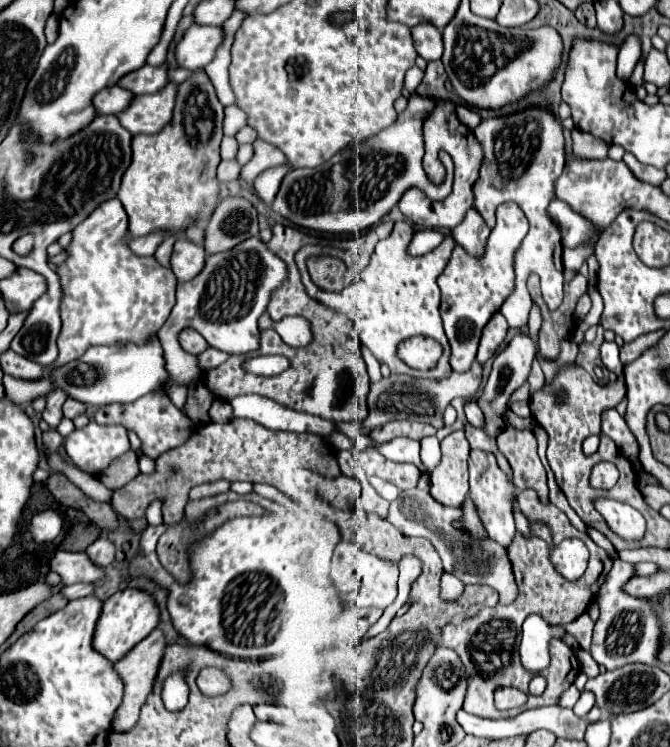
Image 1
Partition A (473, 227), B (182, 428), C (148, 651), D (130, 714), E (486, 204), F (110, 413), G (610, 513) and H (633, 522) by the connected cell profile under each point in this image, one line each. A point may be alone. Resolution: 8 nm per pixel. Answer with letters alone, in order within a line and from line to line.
A
B F
C D
E
G H

